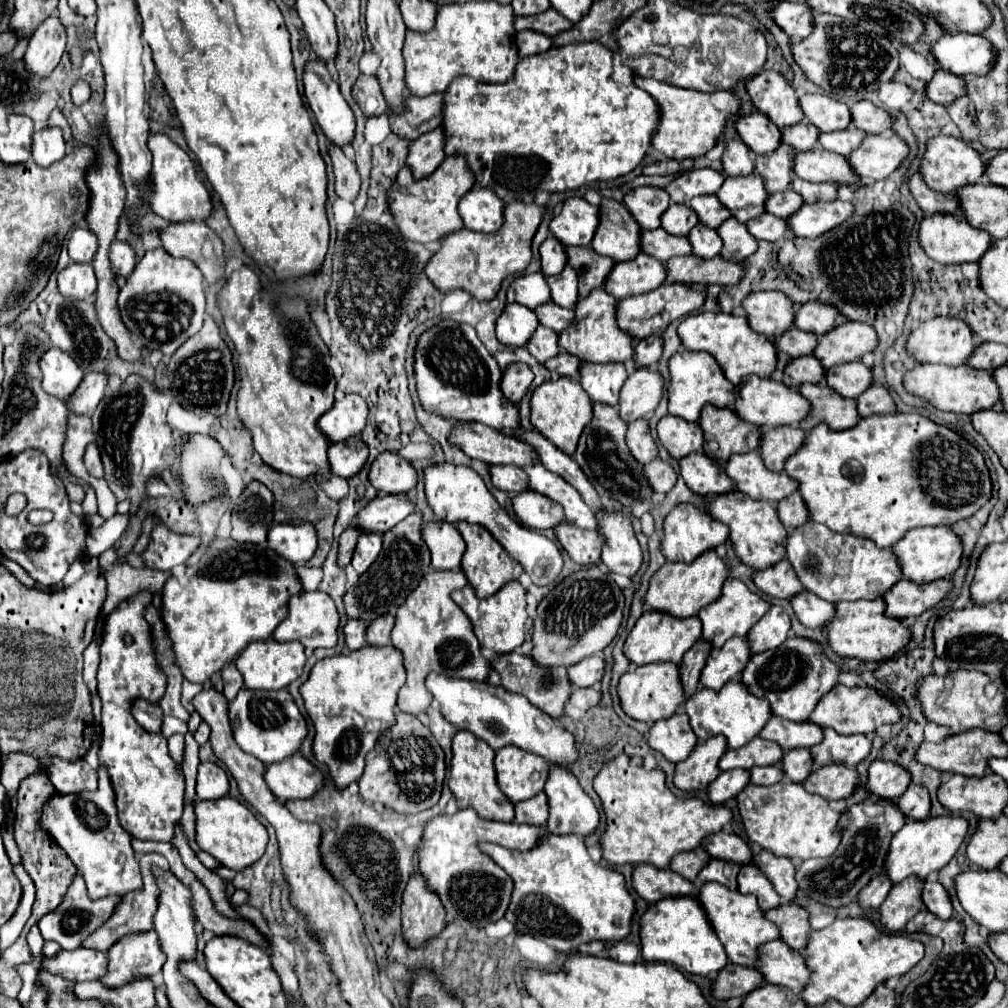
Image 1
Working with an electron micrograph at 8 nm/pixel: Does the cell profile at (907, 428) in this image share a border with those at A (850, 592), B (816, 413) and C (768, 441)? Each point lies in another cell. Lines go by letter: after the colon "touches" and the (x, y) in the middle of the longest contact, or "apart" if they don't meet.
A: touches (849, 534)
B: touches (833, 429)
C: touches (794, 452)

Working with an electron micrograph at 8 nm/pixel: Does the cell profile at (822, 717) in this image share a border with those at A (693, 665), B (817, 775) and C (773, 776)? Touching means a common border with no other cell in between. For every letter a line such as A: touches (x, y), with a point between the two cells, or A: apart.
A: apart
B: apart
C: apart

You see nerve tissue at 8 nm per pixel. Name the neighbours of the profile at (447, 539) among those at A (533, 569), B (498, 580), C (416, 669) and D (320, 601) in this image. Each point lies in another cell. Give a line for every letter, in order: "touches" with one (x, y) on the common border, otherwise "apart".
A: touches (445, 520)
B: touches (464, 541)
C: touches (445, 569)
D: apart

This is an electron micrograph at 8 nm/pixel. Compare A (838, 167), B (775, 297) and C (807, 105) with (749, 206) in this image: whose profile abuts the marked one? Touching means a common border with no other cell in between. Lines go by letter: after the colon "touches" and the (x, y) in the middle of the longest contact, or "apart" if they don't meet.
A: apart
B: apart
C: apart

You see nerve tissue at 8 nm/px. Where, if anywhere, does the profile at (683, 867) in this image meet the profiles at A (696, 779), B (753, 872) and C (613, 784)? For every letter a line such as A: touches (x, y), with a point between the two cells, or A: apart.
A: apart
B: apart
C: touches (680, 852)

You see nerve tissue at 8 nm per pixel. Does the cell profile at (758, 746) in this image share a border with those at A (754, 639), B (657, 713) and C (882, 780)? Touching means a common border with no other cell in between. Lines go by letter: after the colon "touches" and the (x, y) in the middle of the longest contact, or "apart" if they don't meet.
A: apart
B: apart
C: apart

